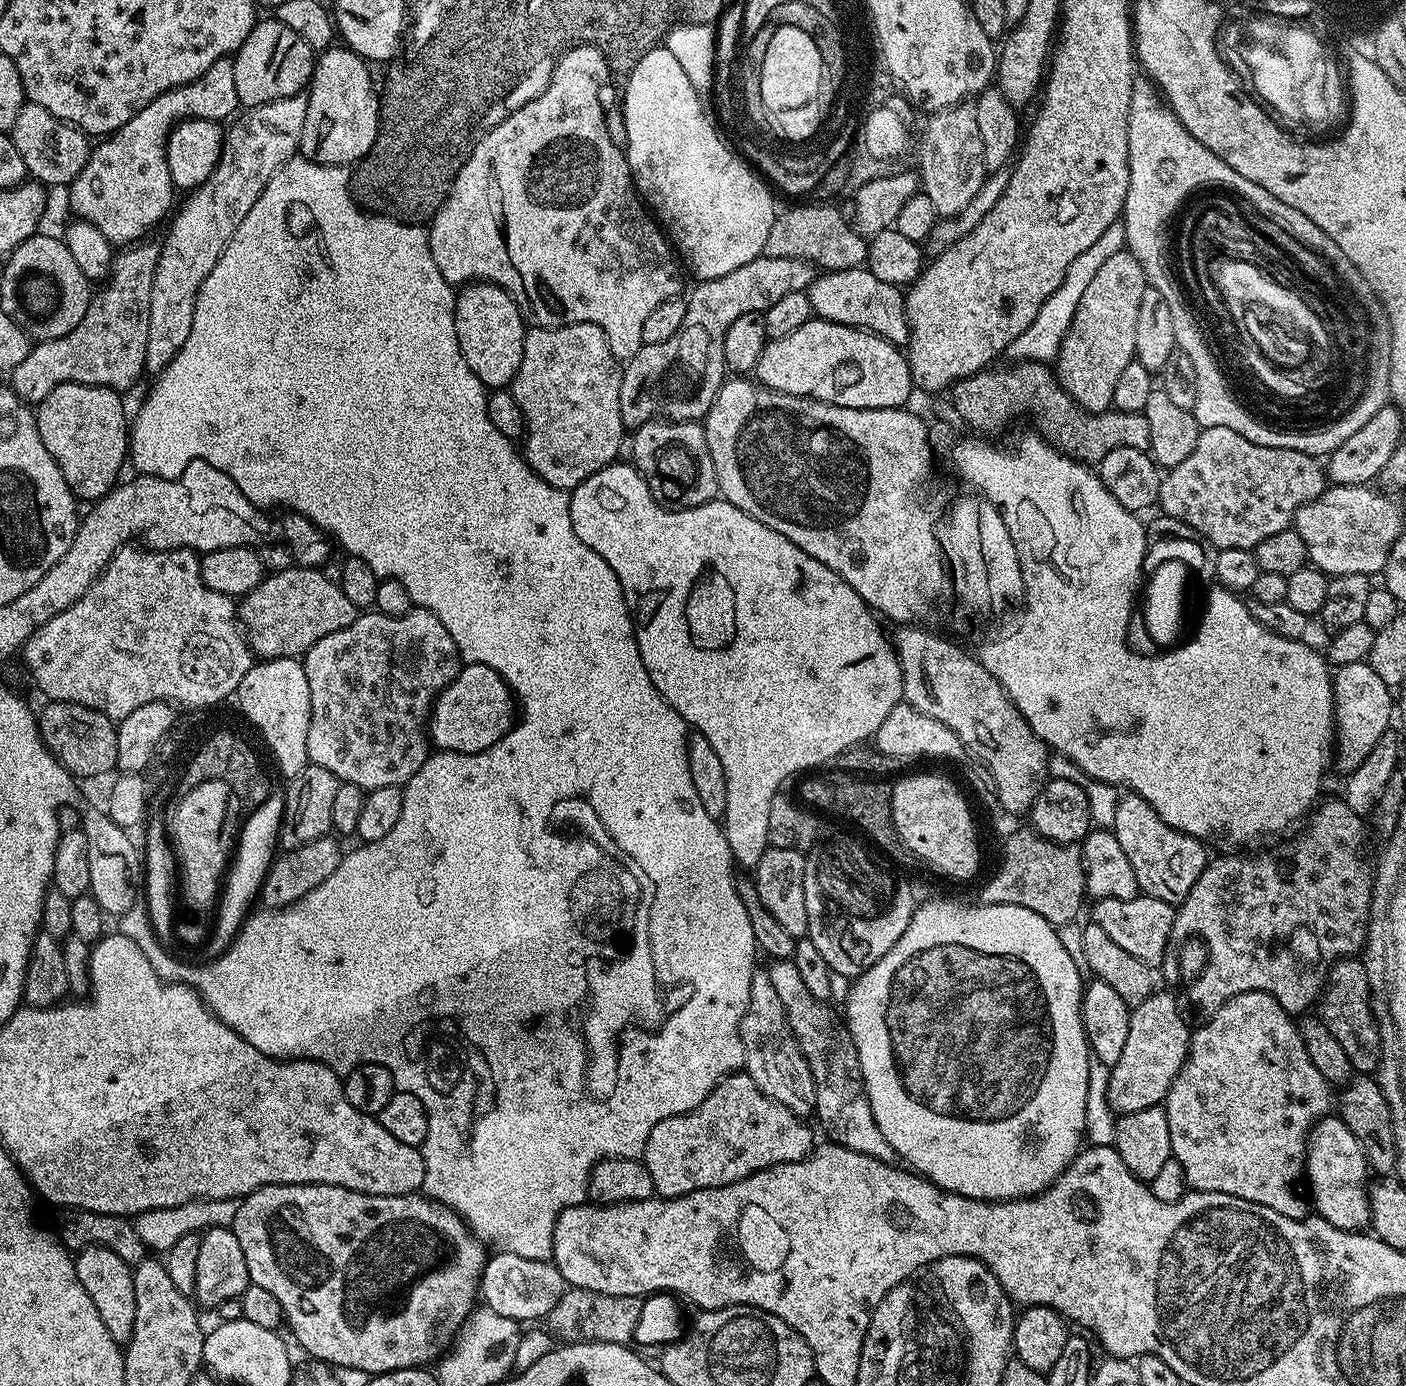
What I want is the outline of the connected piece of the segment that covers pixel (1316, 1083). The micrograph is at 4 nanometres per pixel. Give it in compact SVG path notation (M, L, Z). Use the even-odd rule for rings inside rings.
M1270 994L1232 996L1207 1018L1200 1029L1192 1032L1186 1062L1162 1105L1170 1126L1172 1159L1182 1166L1184 1183L1191 1191L1234 1194L1234 1198L1270 1206L1286 1218L1303 1220L1310 1212L1302 1183L1308 1138L1318 1121L1333 1111L1333 1085L1310 1062L1297 1021Z

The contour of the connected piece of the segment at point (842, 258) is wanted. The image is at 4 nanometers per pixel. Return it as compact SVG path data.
M811 202L812 204L800 204L797 208L788 208L779 213L774 222L774 226L770 226L770 234L768 235L767 255L777 256L778 258L798 258L806 260L809 264L820 270L837 272L838 270L846 270L847 268L861 267L868 259L868 240L859 236L850 223L849 217L844 216L838 209L832 208L828 202Z

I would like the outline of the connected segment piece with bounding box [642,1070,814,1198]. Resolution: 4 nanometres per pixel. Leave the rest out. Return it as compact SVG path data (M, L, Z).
M741 1070L716 1083L716 1089L694 1110L658 1122L658 1126L650 1130L650 1138L646 1138L642 1163L646 1170L650 1170L657 1197L685 1196L694 1190L733 1184L758 1170L773 1168L776 1164L804 1160L814 1147L812 1132L804 1124L807 1123L786 1110L786 1106L762 1094L762 1090L754 1086L754 1078L750 1078L747 1071Z

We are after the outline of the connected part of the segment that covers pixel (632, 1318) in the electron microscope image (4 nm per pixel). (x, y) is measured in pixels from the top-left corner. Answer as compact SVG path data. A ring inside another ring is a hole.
M583 1288L567 1289L556 1306L546 1317L549 1329L564 1340L577 1339L579 1333L583 1339L605 1344L629 1345L633 1339L641 1315L645 1297L638 1295L600 1295Z

